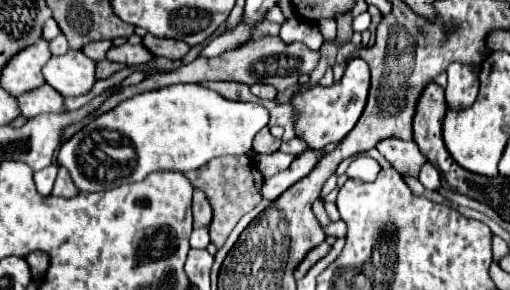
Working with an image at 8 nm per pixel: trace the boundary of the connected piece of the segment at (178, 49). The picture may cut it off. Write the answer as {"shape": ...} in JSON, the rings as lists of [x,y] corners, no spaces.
{"shape":[[[147,33],[143,37],[143,45],[157,57],[167,57],[167,59],[173,59],[173,61],[179,61],[183,59],[187,53],[189,53],[189,45],[185,41],[177,41],[177,39],[159,39],[151,33]]]}

